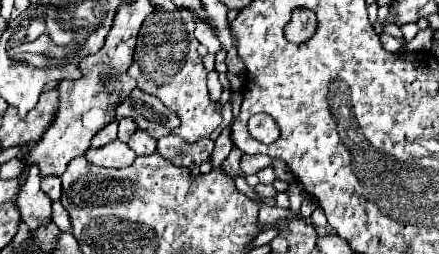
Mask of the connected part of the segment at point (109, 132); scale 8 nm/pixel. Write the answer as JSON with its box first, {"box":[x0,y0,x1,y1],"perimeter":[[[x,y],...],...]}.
{"box":[91,121,117,149],"perimeter":[[[113,121],[113,123],[109,123],[105,129],[101,129],[101,131],[97,133],[97,137],[93,137],[91,147],[97,149],[97,147],[103,147],[103,145],[115,141],[115,139],[117,139],[117,123]]]}

